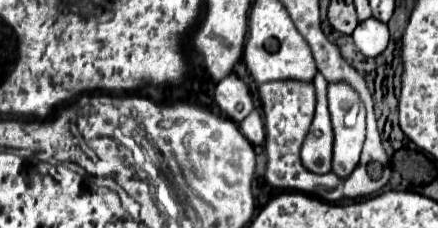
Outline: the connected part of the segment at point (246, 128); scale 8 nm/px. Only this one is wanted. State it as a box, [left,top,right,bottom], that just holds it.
[240,109,264,145]

